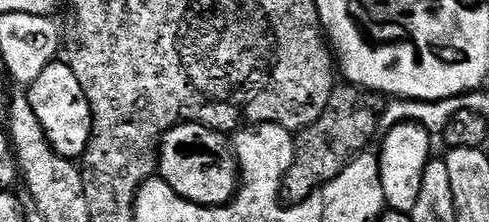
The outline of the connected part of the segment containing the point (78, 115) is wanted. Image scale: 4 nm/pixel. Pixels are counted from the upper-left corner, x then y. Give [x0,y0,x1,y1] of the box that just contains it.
[28,62,92,161]

